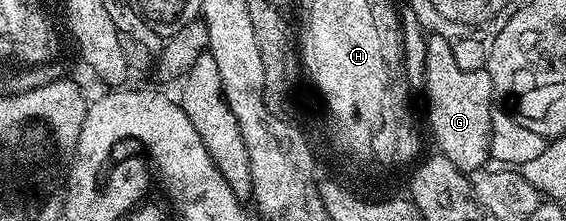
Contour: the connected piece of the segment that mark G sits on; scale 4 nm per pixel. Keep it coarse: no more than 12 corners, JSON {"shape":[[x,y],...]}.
{"shape":[[431,34],[422,85],[438,153],[464,172],[491,158],[486,68]]}

